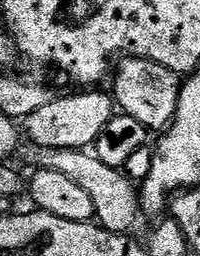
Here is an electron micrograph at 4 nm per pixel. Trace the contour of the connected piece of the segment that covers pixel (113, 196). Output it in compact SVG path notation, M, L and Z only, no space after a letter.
M30 145L28 149L30 167L51 172L63 172L63 176L75 180L75 184L79 184L79 188L87 191L87 196L91 196L91 200L95 204L95 218L101 227L110 230L113 234L128 235L130 233L129 229L137 222L139 206L135 201L135 183L121 170L103 164L103 160L99 160L96 153L85 150L43 148L35 145Z

